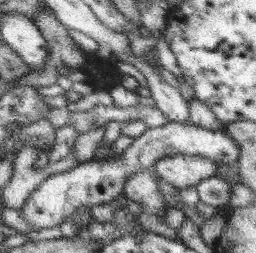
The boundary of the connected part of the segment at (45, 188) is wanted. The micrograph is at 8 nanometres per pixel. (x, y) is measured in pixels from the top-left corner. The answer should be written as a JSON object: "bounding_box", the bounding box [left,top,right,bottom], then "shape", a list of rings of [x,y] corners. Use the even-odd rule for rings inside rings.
{"bounding_box":[21,121,240,229],"shape":[[[170,121],[161,127],[145,128],[115,159],[82,161],[77,165],[71,165],[69,171],[46,177],[21,206],[21,217],[33,229],[55,227],[69,219],[79,206],[89,207],[115,200],[120,193],[124,193],[123,186],[129,174],[141,169],[153,170],[159,158],[177,153],[199,155],[215,161],[218,165],[234,167],[240,155],[240,147],[235,144],[231,136],[223,134],[221,130],[204,129],[191,121],[183,123]]]}

